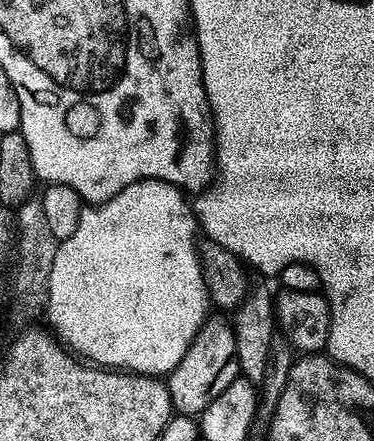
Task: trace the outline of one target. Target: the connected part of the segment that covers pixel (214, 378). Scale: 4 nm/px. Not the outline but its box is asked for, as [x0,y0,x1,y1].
[165,319,240,417]

